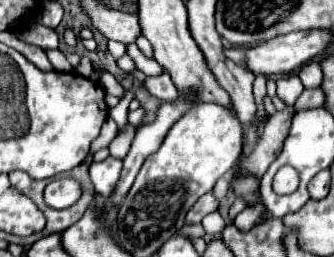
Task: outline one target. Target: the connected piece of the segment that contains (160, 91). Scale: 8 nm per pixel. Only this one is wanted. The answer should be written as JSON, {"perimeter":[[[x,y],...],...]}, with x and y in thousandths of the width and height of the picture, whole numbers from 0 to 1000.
{"perimeter":[[[485,288],[467,304],[437,304],[431,335],[449,350],[449,366],[461,366],[479,389],[527,397],[527,381],[533,381],[533,350],[515,335],[515,311],[503,304],[503,288]]]}

